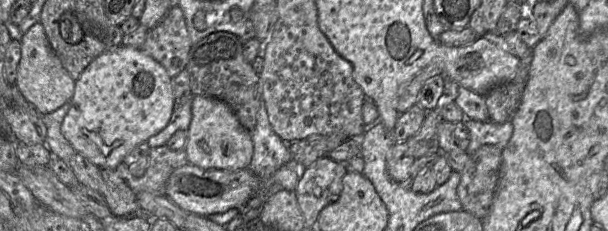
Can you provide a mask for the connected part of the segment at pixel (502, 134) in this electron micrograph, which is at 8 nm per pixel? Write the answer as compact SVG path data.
M466 118L464 124L470 132L470 143L466 149L466 153L471 156L482 145L491 144L503 150L508 144L512 133L513 125L511 121L503 124L493 122L479 122Z

